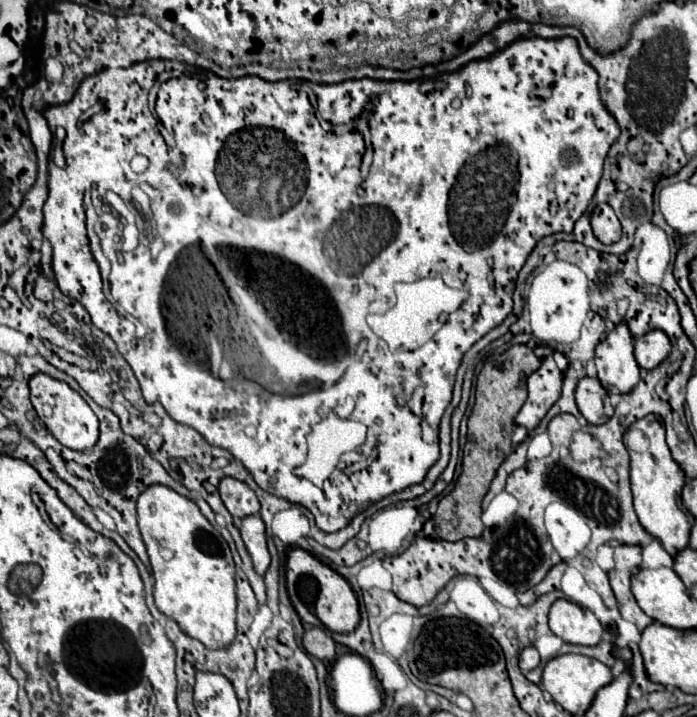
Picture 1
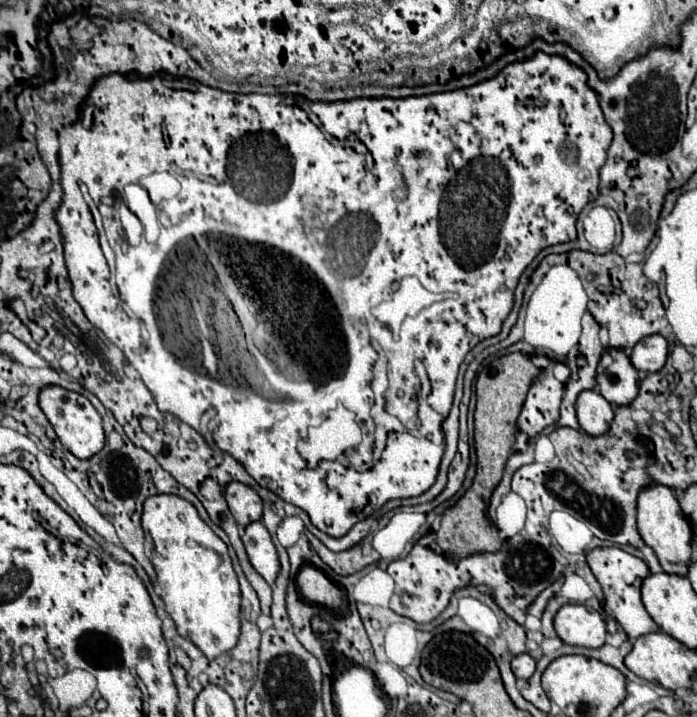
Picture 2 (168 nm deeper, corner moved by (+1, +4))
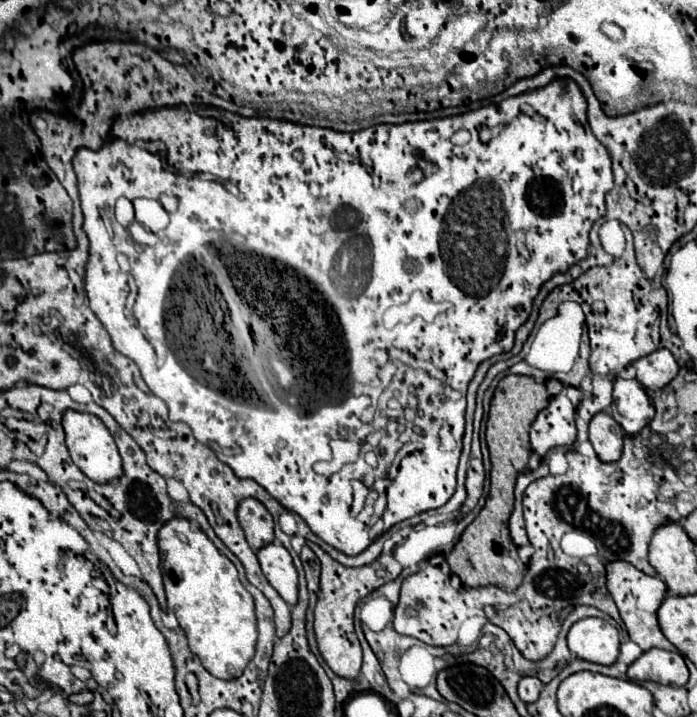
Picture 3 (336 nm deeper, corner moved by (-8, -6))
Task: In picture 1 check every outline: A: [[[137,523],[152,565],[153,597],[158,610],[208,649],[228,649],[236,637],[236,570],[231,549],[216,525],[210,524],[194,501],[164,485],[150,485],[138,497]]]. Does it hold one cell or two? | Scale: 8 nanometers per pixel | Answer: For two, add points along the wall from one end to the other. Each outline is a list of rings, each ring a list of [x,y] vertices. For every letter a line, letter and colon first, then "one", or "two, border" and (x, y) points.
A: one

